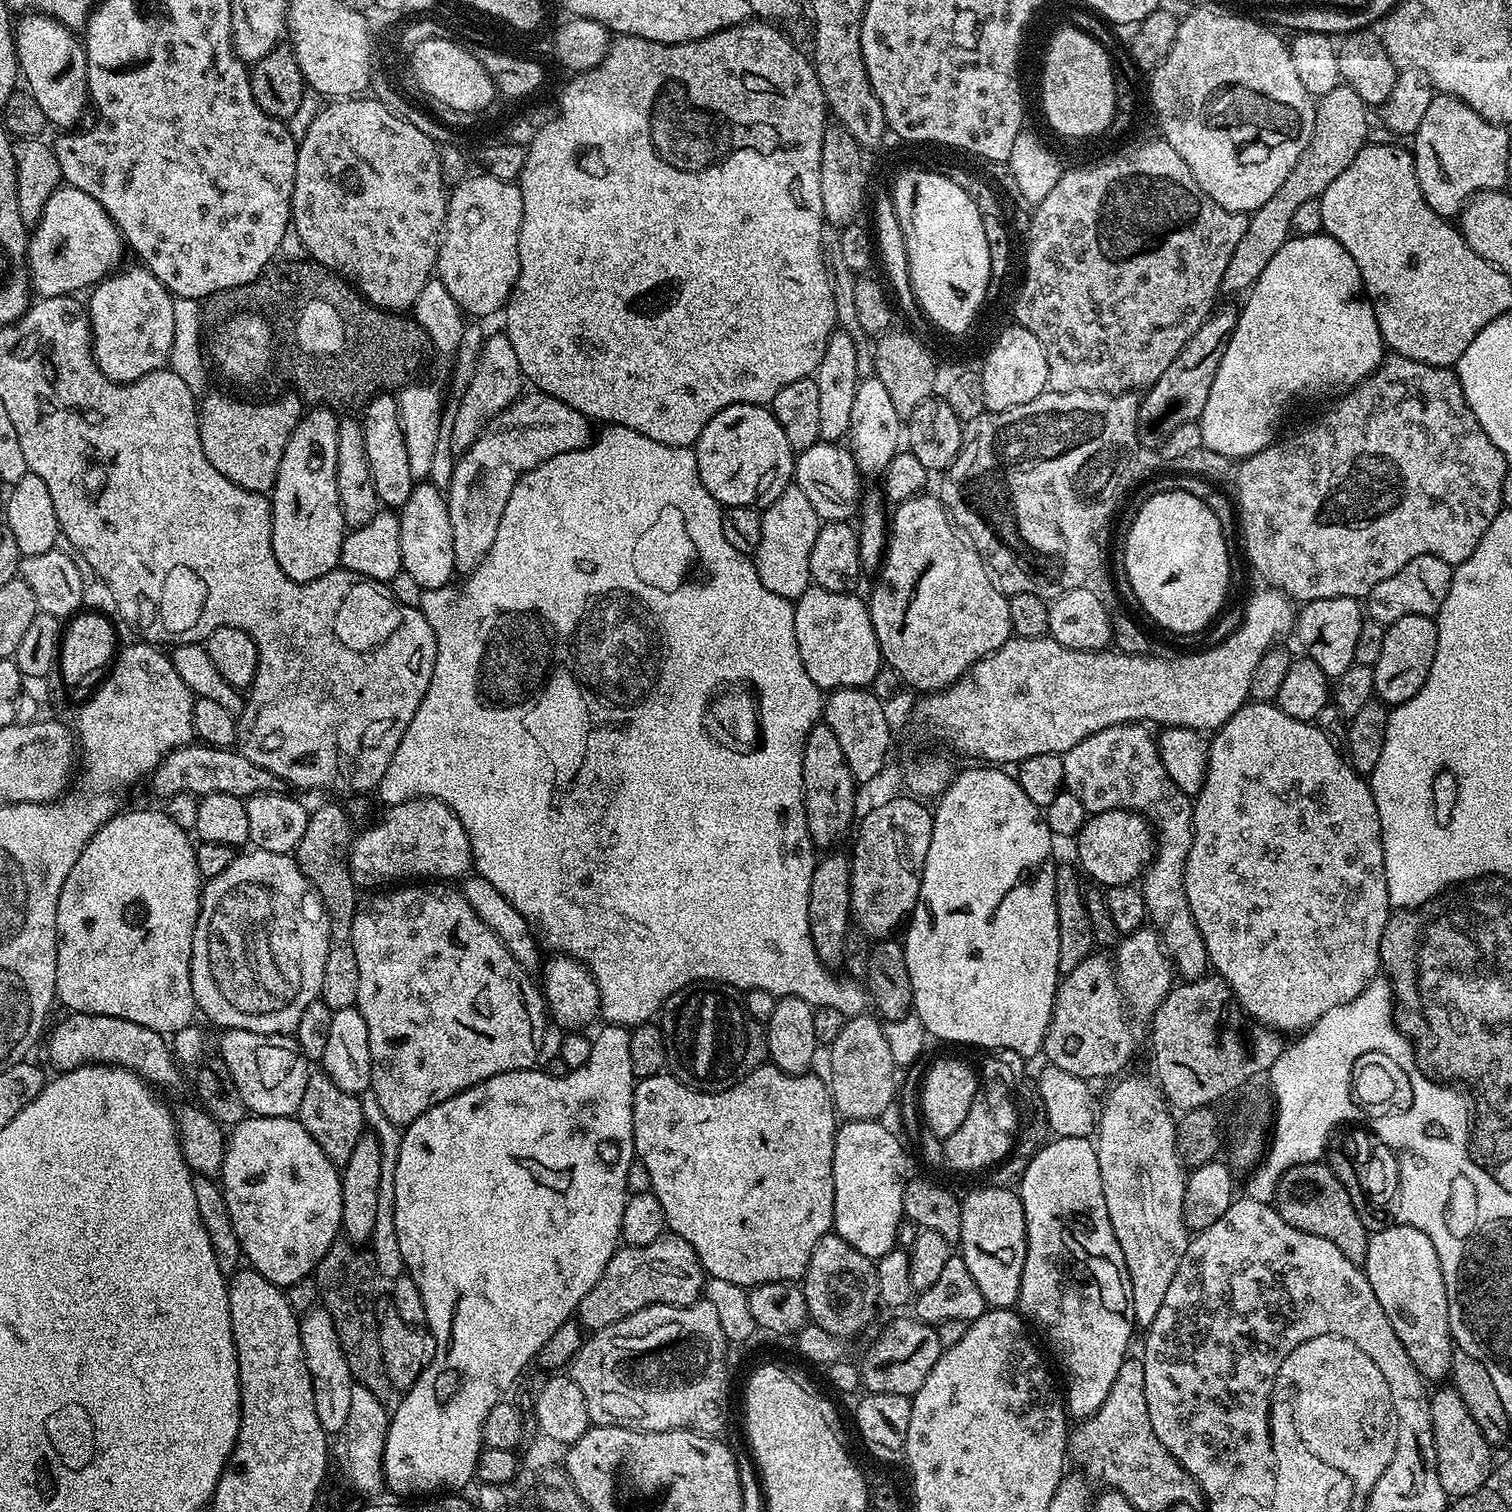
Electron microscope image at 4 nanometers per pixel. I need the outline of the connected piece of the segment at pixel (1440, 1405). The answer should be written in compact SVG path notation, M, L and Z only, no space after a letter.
M1445 1386L1431 1393L1430 1410L1432 1411L1432 1445L1436 1455L1438 1482L1448 1498L1474 1494L1489 1483L1494 1472L1492 1460L1493 1445L1486 1442L1482 1430L1478 1430L1478 1422L1470 1418L1470 1410L1466 1410L1466 1402L1458 1398L1458 1390Z

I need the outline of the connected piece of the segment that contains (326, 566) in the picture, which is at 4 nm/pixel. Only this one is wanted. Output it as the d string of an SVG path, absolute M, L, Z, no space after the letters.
M312 406L300 417L298 426L286 442L282 462L278 466L276 481L270 493L272 502L272 545L274 558L282 566L282 574L299 584L314 582L322 574L336 571L340 562L342 542L346 535L346 525L342 518L342 506L338 502L338 426L340 420L331 408Z

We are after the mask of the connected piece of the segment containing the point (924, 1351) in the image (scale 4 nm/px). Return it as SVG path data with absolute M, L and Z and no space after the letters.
M908 1316L886 1325L884 1333L865 1350L864 1357L858 1360L860 1382L868 1392L902 1394L911 1398L922 1386L922 1382L926 1382L930 1370L934 1370L934 1362L938 1362L942 1351L936 1329L933 1325Z

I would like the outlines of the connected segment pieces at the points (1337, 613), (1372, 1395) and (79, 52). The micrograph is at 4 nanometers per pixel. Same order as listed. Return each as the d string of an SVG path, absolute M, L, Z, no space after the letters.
M1357 598L1309 600L1299 609L1294 632L1300 635L1300 644L1308 651L1305 652L1307 659L1318 662L1328 677L1335 678L1356 663L1354 650L1358 647L1358 634L1365 619L1361 601Z
M1319 1336L1303 1342L1303 1347L1292 1351L1279 1374L1278 1388L1284 1391L1290 1403L1290 1411L1297 1428L1306 1441L1306 1450L1318 1458L1324 1456L1328 1464L1344 1468L1360 1488L1373 1486L1393 1449L1393 1419L1389 1408L1386 1378L1374 1365L1370 1354L1362 1354L1354 1342L1345 1336Z
M24 14L14 24L14 35L16 37L16 63L19 75L28 85L26 91L38 102L42 113L49 125L57 124L60 130L68 130L80 120L80 107L88 100L88 56L85 45L79 39L76 40L71 31L65 28L57 20L51 19L43 14Z

